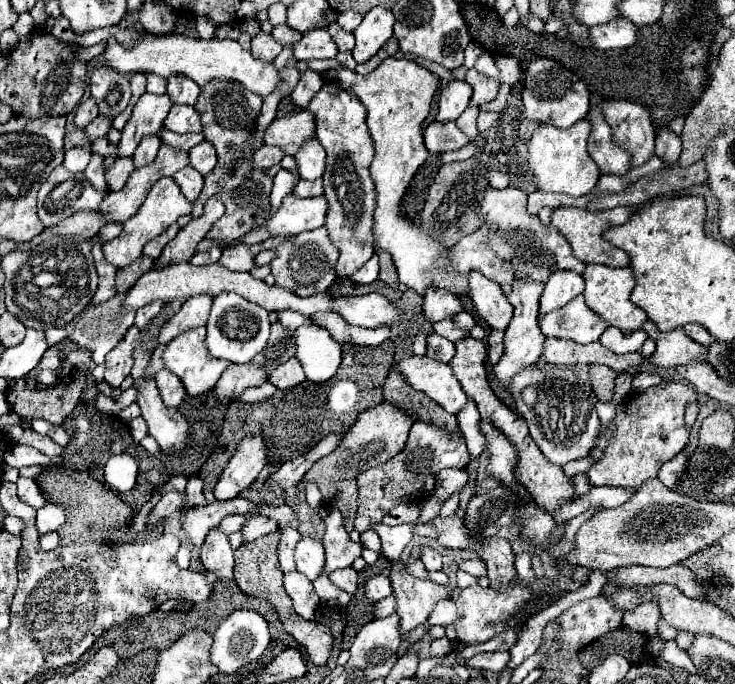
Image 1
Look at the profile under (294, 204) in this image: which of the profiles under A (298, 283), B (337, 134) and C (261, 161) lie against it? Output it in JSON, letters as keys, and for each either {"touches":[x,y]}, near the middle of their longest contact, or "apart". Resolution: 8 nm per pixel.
{"A":{"touches":[306,230]},"B":{"touches":[326,209]},"C":"apart"}

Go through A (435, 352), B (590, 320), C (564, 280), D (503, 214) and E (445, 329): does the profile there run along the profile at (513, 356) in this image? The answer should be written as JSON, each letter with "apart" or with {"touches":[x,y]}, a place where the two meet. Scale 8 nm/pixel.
{"A":"apart","B":{"touches":[540,328]},"C":{"touches":[539,300]},"D":{"touches":[530,279]},"E":"apart"}

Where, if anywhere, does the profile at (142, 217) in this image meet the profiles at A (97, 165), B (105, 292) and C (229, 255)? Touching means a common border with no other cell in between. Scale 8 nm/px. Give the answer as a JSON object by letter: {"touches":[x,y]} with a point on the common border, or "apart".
{"A":"apart","B":{"touches":[105,258]},"C":"apart"}

